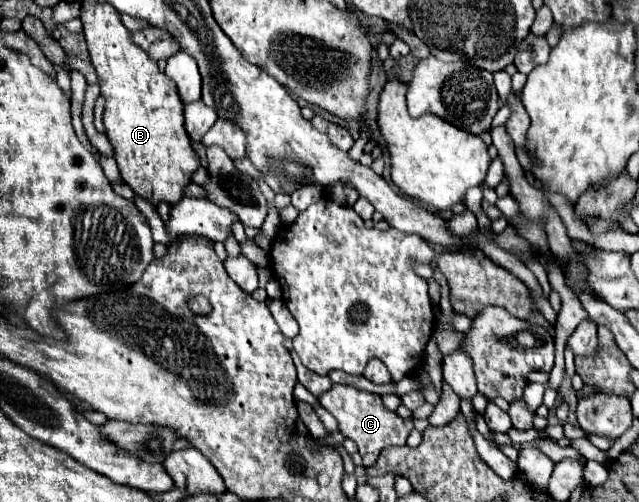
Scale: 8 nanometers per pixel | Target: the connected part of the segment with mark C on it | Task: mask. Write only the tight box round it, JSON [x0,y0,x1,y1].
[319,385,413,467]

